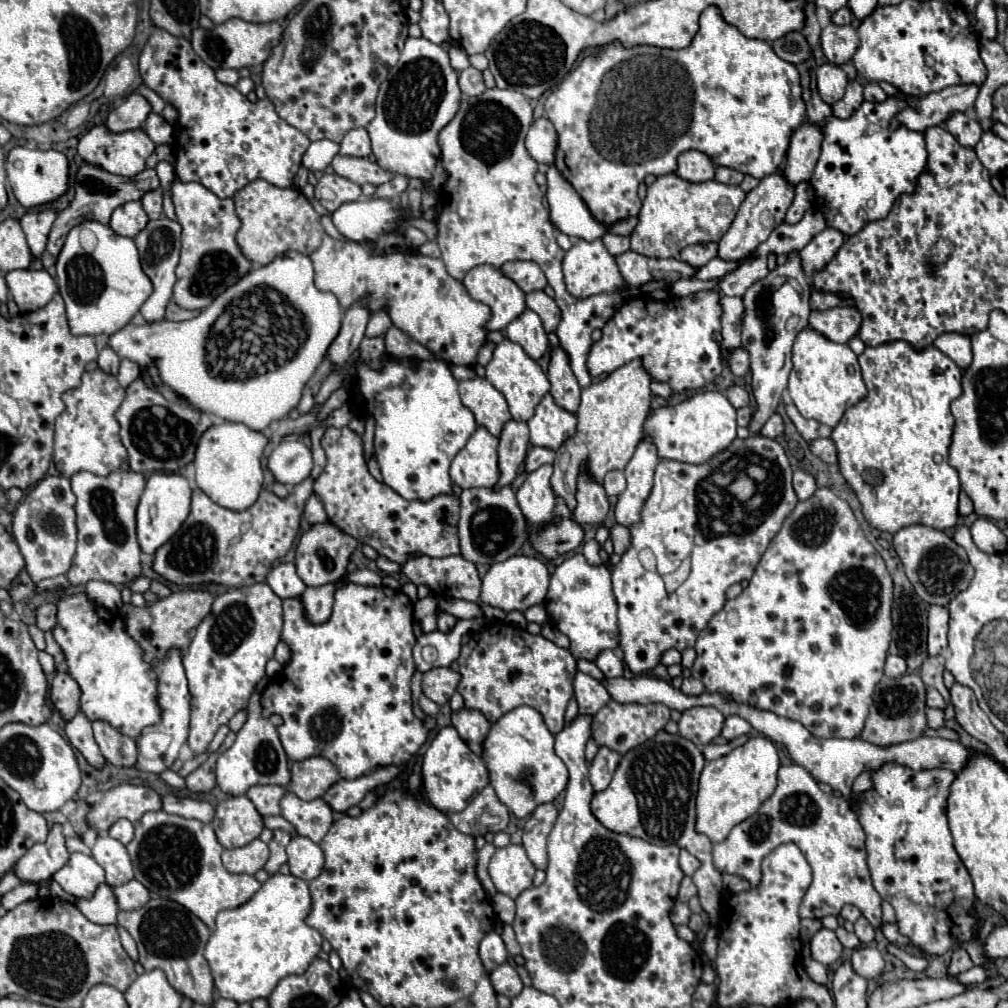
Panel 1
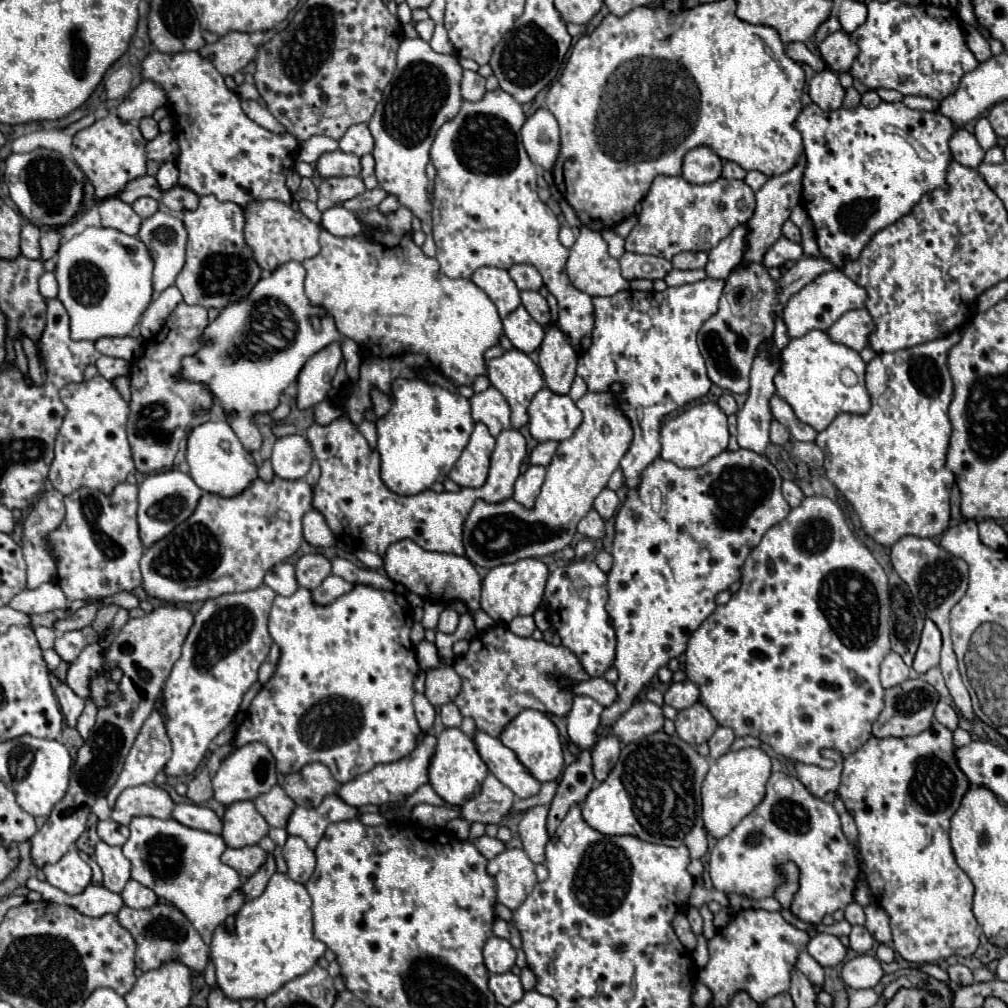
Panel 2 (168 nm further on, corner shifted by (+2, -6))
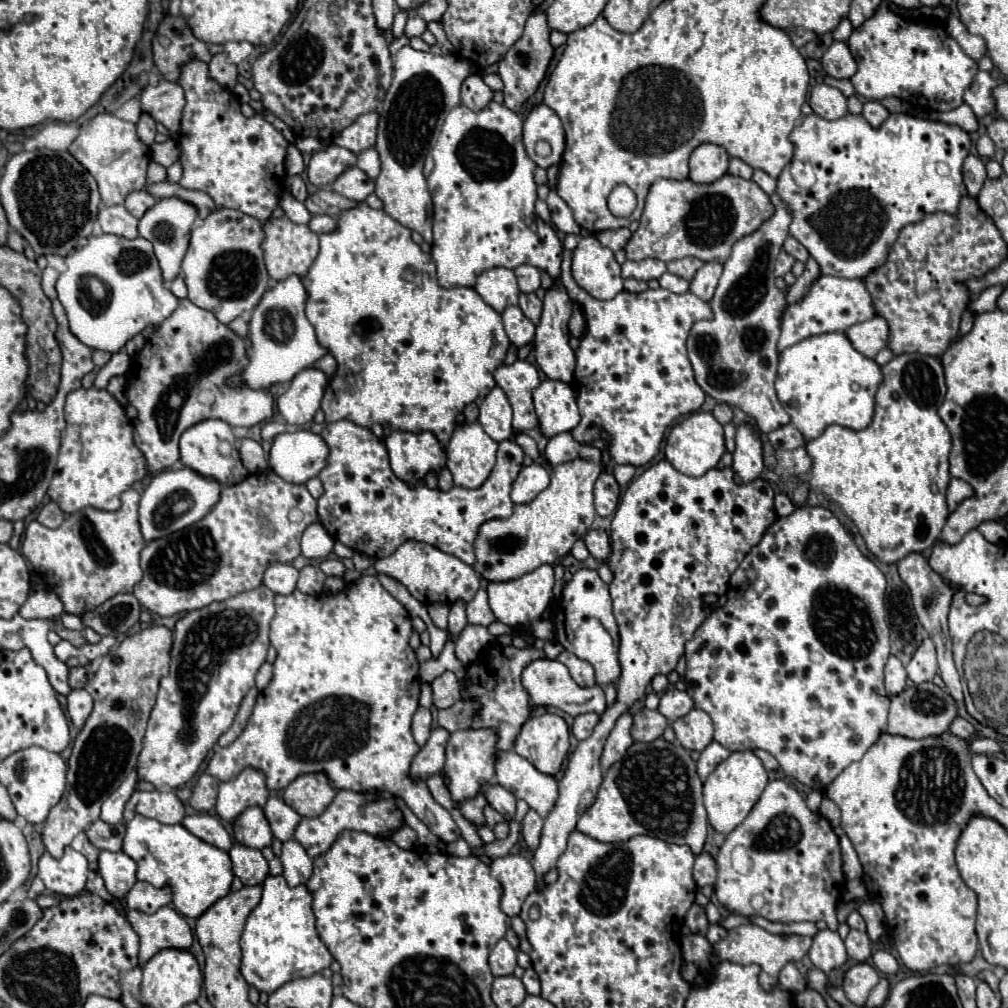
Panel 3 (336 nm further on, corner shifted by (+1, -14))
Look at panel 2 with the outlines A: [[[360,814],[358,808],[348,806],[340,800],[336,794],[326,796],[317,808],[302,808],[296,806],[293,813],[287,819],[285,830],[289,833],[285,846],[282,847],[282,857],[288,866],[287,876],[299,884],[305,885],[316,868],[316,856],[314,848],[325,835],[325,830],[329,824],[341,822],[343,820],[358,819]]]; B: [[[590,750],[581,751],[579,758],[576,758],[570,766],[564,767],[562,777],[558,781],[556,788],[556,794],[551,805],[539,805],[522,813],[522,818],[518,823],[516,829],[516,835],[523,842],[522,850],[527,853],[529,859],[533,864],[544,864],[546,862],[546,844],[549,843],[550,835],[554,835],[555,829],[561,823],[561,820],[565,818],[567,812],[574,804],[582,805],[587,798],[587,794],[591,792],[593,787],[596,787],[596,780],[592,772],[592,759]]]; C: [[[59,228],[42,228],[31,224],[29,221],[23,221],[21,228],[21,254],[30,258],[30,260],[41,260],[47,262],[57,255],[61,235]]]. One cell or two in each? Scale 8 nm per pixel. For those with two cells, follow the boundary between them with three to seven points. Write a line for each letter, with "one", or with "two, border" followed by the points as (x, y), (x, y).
A: two, border (289, 835), (297, 835), (313, 850)
B: two, border (549, 806), (547, 816), (547, 831), (549, 835)
C: two, border (43, 230), (39, 239), (40, 259)

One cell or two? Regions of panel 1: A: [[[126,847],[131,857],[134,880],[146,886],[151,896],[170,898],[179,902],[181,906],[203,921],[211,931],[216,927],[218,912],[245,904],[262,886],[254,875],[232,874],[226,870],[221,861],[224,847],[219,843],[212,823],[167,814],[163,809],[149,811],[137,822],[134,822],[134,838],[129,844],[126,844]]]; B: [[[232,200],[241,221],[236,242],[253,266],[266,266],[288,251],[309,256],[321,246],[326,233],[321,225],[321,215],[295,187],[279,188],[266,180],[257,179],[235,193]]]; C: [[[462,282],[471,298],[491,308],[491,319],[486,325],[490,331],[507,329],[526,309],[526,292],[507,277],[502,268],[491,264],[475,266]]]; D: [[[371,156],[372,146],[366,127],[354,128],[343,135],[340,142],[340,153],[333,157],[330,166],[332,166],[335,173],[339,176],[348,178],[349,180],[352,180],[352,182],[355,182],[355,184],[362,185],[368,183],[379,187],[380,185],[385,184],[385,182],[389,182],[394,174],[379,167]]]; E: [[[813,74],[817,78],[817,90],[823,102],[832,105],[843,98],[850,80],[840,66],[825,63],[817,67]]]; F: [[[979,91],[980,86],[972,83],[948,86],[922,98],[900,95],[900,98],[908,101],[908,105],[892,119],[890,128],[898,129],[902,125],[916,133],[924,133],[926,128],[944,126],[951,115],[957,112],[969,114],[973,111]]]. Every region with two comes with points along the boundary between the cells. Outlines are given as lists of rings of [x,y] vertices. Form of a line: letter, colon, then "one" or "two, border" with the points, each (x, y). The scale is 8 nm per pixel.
A: one
B: one
C: one
D: two, border (339, 153), (355, 156), (370, 157)
E: one
F: one

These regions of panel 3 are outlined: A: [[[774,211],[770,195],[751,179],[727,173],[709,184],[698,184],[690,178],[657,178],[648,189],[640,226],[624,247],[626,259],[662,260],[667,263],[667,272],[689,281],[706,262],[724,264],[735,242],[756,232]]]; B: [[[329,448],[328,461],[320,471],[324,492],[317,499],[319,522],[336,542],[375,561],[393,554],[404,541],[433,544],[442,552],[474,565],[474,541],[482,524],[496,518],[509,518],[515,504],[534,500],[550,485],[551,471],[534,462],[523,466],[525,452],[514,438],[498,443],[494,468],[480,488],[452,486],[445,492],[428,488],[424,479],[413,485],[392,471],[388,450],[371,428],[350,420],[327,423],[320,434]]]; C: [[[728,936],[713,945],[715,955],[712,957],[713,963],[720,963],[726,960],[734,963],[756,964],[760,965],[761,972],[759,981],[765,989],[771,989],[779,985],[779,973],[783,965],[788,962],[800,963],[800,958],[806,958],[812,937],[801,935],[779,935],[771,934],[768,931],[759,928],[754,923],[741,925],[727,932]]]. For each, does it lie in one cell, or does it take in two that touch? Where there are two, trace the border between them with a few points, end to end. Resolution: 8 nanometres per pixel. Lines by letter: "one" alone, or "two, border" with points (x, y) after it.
A: two, border (666, 262), (685, 256), (698, 257), (704, 262)
B: two, border (523, 466), (511, 483), (510, 499), (514, 504)
C: one

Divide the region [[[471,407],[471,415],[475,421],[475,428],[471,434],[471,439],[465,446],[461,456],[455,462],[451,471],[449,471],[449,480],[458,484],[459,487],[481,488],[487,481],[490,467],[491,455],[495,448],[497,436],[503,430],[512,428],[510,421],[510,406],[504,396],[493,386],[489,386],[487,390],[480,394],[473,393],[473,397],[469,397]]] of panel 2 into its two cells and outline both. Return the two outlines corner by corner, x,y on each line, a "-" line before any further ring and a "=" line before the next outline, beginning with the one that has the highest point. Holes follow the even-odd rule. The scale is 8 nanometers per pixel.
493,386
480,394
469,397
471,415
475,423
485,424
493,438
497,439
503,430
512,428
510,406
504,396
=
475,423
471,439
449,471
449,480
459,487
481,488
487,481
496,439
485,424

